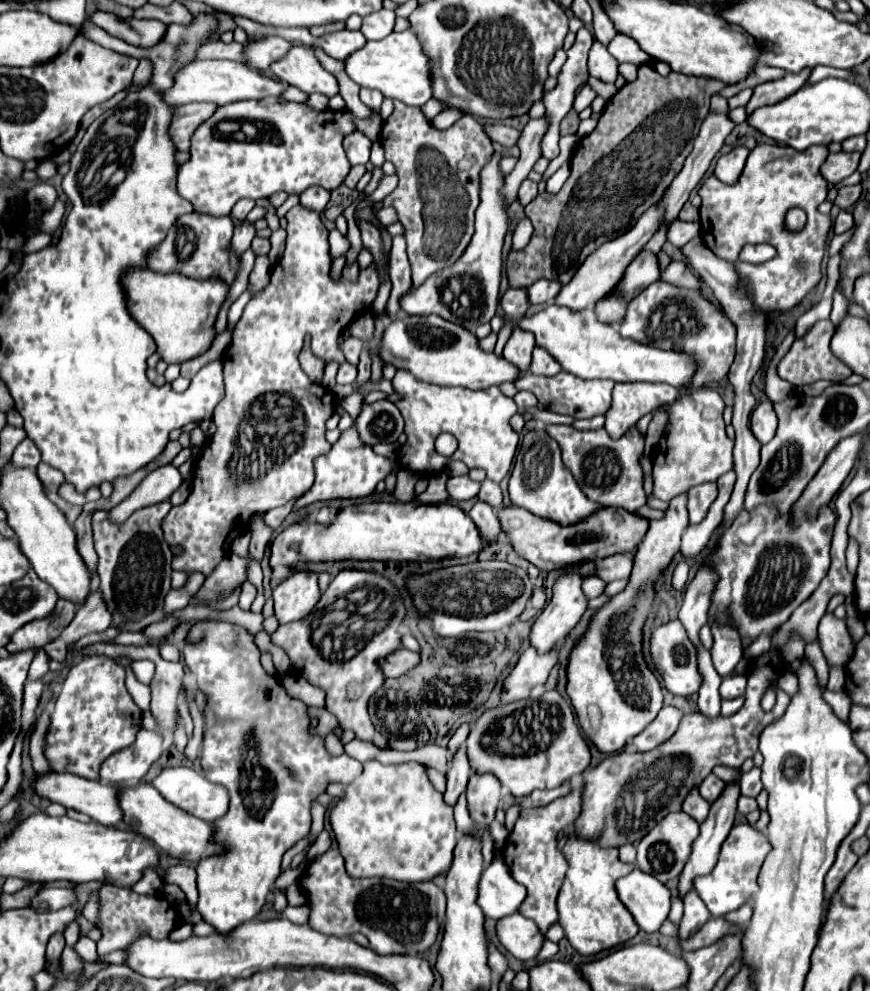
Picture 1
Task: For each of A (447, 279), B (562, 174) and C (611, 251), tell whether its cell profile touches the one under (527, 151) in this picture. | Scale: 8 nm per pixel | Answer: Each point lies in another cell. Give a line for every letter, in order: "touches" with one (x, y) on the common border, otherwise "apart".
A: touches (503, 193)
B: apart
C: apart

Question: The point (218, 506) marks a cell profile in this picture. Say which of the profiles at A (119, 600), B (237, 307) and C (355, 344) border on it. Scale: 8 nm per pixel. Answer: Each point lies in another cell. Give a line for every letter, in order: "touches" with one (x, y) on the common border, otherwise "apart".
A: touches (162, 531)
B: touches (242, 312)
C: touches (342, 353)

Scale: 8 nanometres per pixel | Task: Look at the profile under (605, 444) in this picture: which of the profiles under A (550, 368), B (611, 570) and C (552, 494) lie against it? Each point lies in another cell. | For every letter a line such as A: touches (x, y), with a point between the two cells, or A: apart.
A: apart
B: apart
C: touches (569, 468)

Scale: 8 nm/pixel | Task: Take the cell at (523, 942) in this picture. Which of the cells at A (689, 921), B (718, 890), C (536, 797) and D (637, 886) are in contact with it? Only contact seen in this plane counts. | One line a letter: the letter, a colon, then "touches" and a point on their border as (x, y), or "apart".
A: apart
B: apart
C: apart
D: apart

